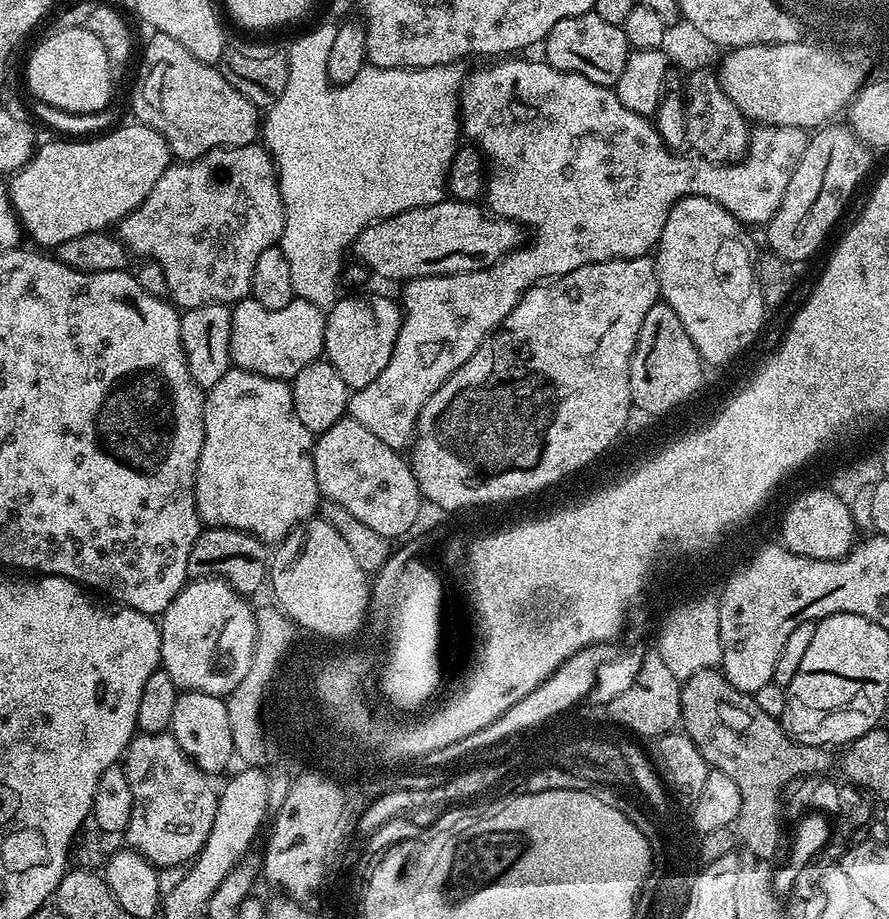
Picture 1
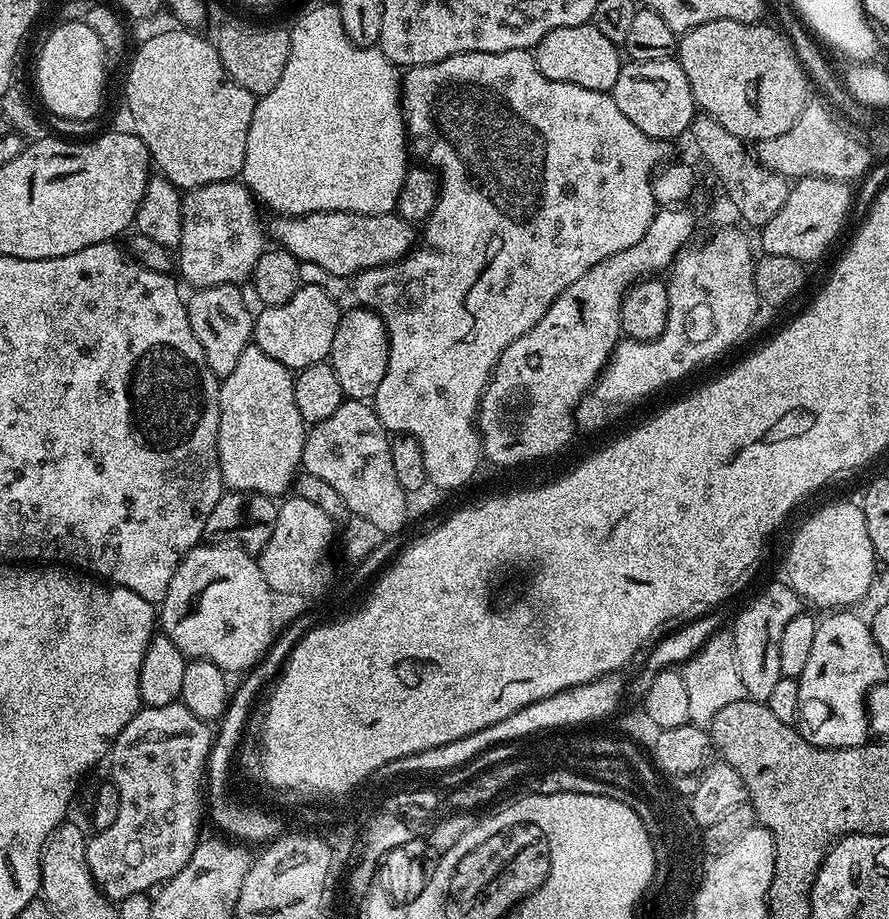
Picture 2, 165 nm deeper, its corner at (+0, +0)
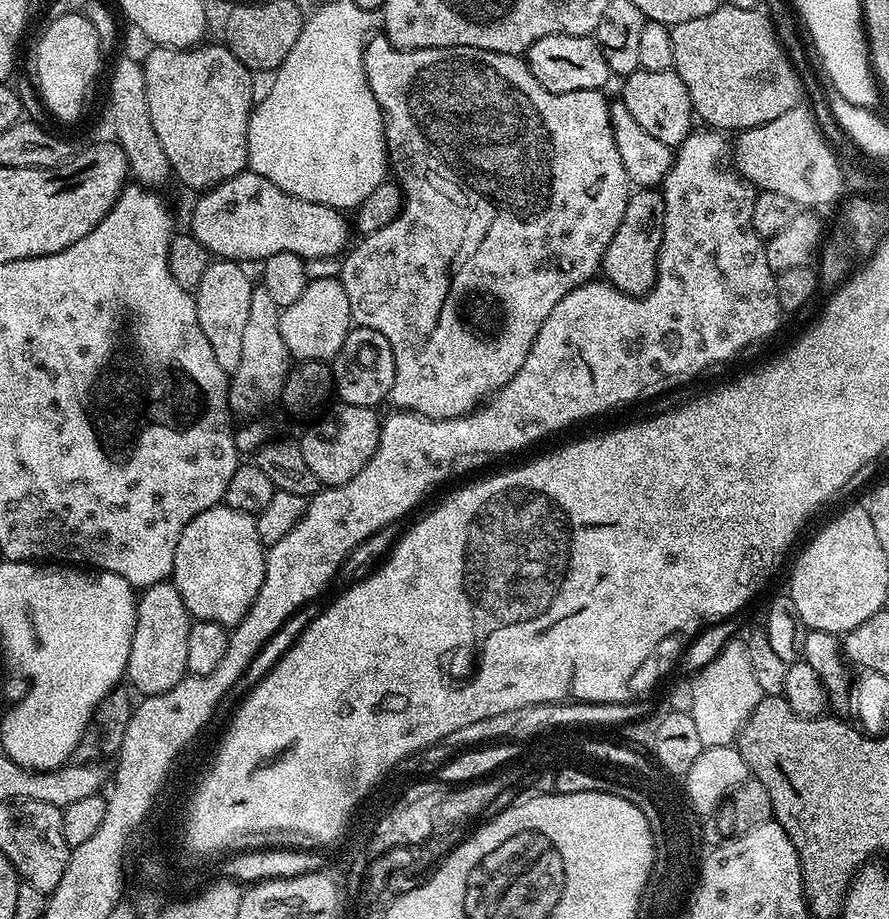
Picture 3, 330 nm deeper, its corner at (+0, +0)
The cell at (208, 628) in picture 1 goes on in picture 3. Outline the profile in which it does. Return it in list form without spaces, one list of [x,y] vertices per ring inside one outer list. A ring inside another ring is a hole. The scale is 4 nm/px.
[[[227,506],[207,508],[199,512],[182,530],[178,550],[174,550],[171,583],[175,584],[188,615],[196,620],[209,620],[225,626],[234,626],[250,610],[264,577],[265,545],[261,544],[256,529],[256,516],[251,512],[234,510]]]

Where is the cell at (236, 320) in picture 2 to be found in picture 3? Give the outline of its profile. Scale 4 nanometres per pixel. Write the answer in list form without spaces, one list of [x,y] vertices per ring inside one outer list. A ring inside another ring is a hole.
[[[213,259],[206,266],[206,274],[202,274],[202,282],[198,282],[194,299],[198,310],[198,326],[202,326],[202,334],[210,341],[214,349],[214,362],[222,366],[226,374],[238,370],[238,361],[242,358],[242,330],[246,326],[246,317],[250,314],[250,298],[254,287],[244,273],[245,265],[235,260]]]

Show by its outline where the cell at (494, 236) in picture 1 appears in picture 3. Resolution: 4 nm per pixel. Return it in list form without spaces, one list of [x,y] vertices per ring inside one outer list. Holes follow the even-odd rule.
[[[251,170],[239,172],[237,176],[222,182],[217,188],[201,191],[197,196],[200,197],[192,208],[190,235],[202,242],[204,249],[213,257],[221,260],[263,262],[274,254],[289,252],[298,254],[305,262],[313,262],[312,260],[324,260],[327,256],[339,257],[350,244],[350,224],[349,221],[348,224],[344,221],[345,213],[341,209],[306,202],[297,196],[287,196],[281,188],[274,186],[274,182]]]

